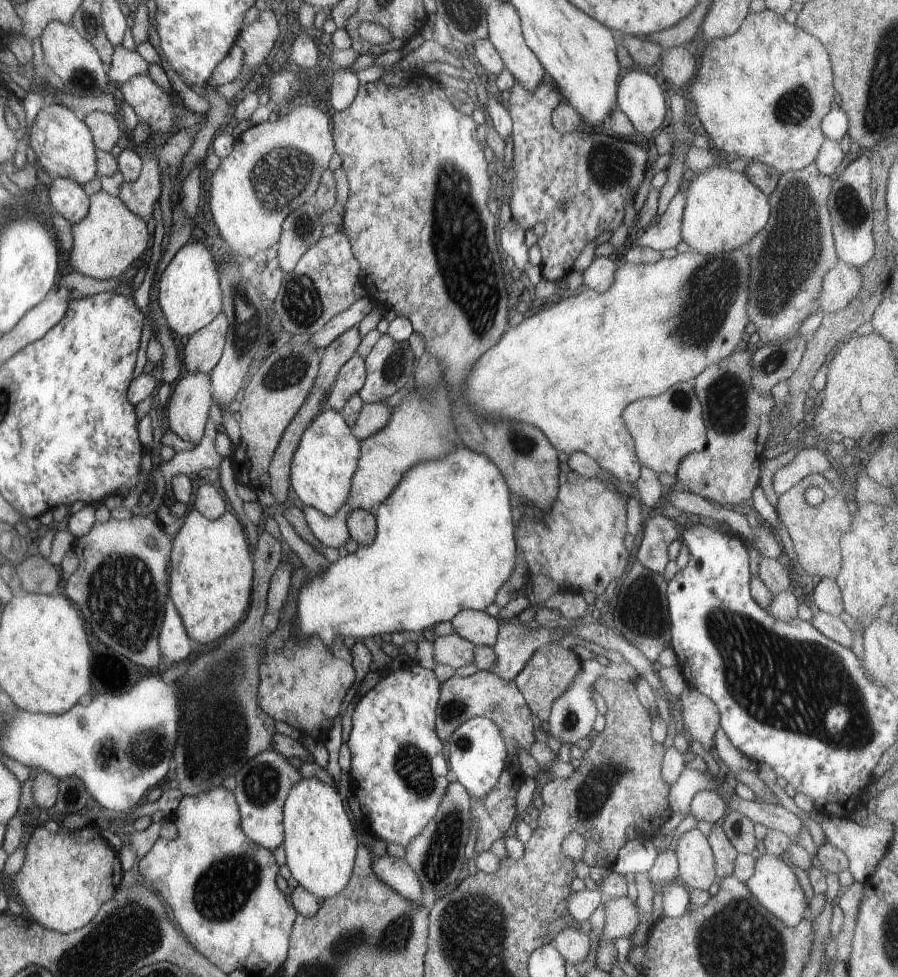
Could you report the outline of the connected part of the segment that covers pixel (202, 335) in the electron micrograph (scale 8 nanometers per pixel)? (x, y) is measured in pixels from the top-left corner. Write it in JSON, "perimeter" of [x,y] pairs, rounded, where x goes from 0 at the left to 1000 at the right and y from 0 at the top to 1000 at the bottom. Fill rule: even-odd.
{"perimeter":[[[246,317],[227,335],[210,343],[204,358],[204,373],[210,383],[232,381],[242,373],[249,353],[254,327]]]}

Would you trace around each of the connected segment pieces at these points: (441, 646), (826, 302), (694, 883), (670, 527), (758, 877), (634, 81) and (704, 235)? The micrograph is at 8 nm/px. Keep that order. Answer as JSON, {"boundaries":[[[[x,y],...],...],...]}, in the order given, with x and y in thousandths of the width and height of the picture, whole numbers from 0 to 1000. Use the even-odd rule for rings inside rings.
{"boundaries":[[[[504,647],[486,652],[481,657],[481,670],[486,679],[511,684],[528,678],[528,659]]],[[[932,267],[914,288],[913,317],[916,320],[929,320],[940,316],[944,309],[955,300],[961,284],[954,273]]],[[[777,850],[761,852],[751,868],[755,882],[755,901],[765,911],[787,911],[798,901],[795,880],[788,860]]],[[[735,526],[716,537],[716,551],[709,563],[709,573],[725,585],[737,588],[743,577],[743,558],[754,551],[751,534]]],[[[850,873],[840,882],[839,895],[829,904],[834,913],[843,920],[844,925],[851,927],[866,943],[878,949],[884,949],[894,941],[894,931],[898,927],[896,917],[885,895],[867,877]]],[[[698,74],[687,84],[685,108],[703,124],[706,133],[720,137],[741,121],[739,90],[718,74]]],[[[792,170],[773,178],[765,186],[762,216],[757,225],[757,246],[781,260],[812,258],[829,252],[843,240],[856,221],[856,208],[830,179],[810,171]]]]}

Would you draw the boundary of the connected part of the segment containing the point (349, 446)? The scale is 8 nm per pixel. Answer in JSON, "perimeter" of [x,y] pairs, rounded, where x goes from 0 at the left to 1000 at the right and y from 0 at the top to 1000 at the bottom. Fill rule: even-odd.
{"perimeter":[[[360,419],[340,437],[323,473],[322,493],[337,517],[370,529],[385,513],[390,491],[398,479],[400,451],[392,445],[383,428],[371,419]]]}

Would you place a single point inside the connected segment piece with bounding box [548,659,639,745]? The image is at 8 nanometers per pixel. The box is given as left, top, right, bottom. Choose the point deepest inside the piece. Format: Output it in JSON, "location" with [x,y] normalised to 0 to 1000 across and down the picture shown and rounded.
{"location":[637,731]}

